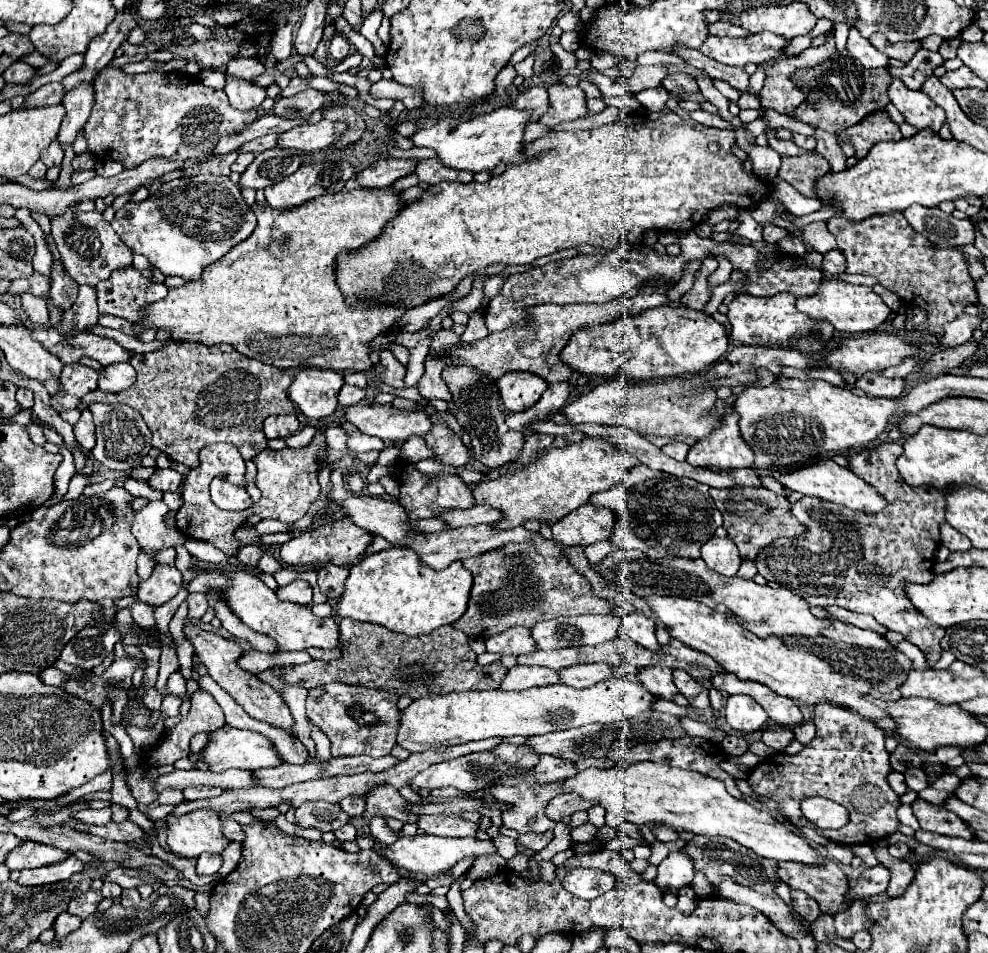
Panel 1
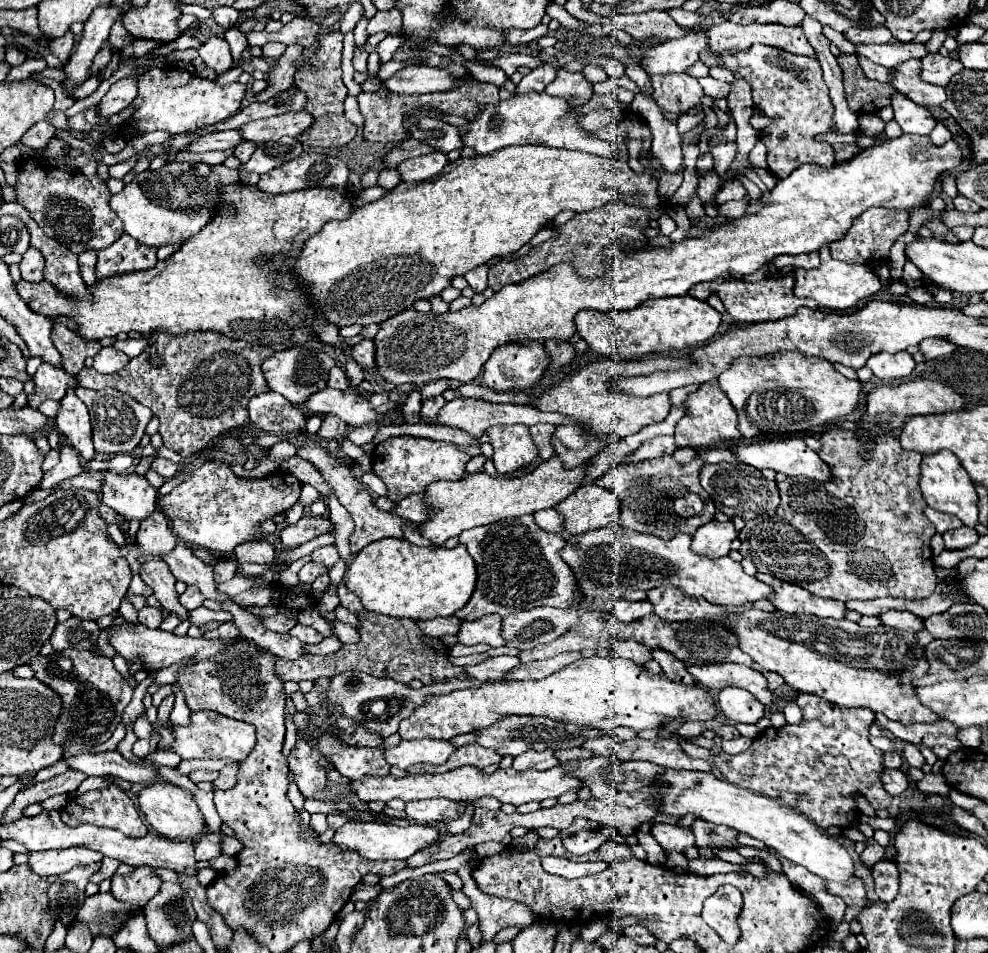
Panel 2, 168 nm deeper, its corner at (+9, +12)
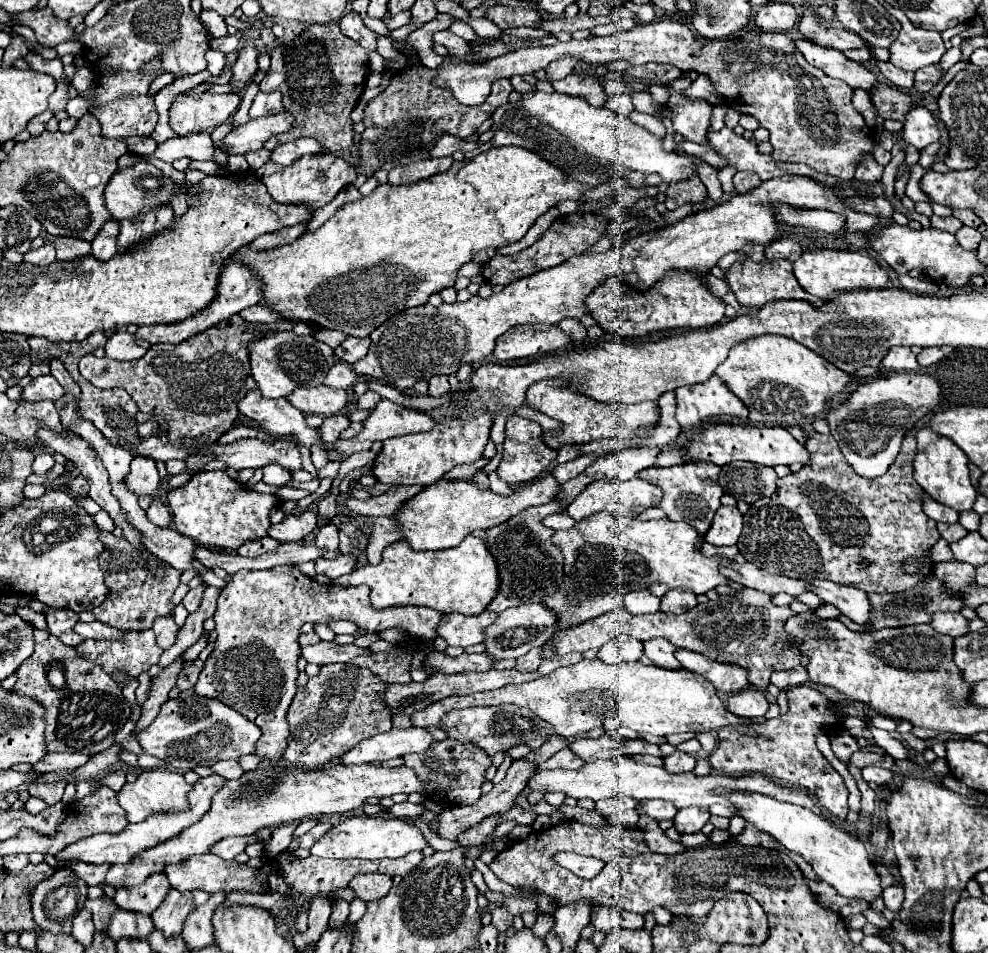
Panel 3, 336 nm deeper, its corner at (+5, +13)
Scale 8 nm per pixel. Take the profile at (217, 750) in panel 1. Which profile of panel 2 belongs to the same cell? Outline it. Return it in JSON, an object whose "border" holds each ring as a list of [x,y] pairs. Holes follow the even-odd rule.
{"border":[[[191,711],[189,725],[173,725],[171,735],[175,741],[171,743],[171,751],[175,751],[181,759],[235,759],[243,761],[247,753],[255,747],[255,727],[237,719],[227,719],[215,711]]]}

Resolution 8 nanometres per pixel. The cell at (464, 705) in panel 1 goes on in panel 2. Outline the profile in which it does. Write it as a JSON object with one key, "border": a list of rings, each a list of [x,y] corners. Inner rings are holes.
{"border":[[[585,657],[561,671],[539,681],[497,681],[477,689],[453,691],[431,697],[421,709],[401,721],[401,739],[451,739],[473,729],[483,729],[495,723],[501,715],[543,715],[561,723],[575,723],[601,731],[629,727],[635,733],[643,729],[659,729],[673,719],[709,721],[717,709],[709,695],[699,685],[669,681],[663,675],[653,675],[643,665],[621,657]]]}

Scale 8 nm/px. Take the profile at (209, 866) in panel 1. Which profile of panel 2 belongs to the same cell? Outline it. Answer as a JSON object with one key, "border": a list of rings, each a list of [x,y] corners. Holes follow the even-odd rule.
{"border":[[[205,833],[205,835],[201,835],[195,843],[195,859],[197,861],[211,861],[211,859],[219,857],[221,851],[223,851],[221,841],[223,841],[223,833]]]}

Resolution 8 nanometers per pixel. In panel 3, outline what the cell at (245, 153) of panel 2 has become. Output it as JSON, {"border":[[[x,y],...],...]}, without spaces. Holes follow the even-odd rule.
{"border":[[[261,148],[261,150],[255,150],[255,152],[249,152],[245,154],[247,156],[247,162],[251,168],[261,168],[265,162],[267,162],[267,156],[269,156],[269,150]]]}

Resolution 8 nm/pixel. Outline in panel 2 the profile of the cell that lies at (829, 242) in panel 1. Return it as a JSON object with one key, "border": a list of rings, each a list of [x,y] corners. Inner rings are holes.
{"border":[[[823,245],[819,250],[821,265],[817,269],[795,269],[795,289],[793,293],[797,297],[811,297],[819,303],[823,309],[831,311],[849,311],[851,307],[857,305],[857,301],[875,295],[881,289],[879,277],[867,267],[867,265],[847,265],[843,261],[833,259],[829,252],[829,245]]]}

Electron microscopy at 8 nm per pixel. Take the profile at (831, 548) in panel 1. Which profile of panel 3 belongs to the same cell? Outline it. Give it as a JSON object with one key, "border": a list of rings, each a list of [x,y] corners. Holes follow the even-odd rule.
{"border":[[[831,434],[809,436],[805,448],[811,452],[811,462],[795,474],[779,478],[775,496],[757,500],[755,506],[749,506],[749,512],[743,516],[743,534],[737,542],[737,548],[747,562],[767,572],[779,572],[781,576],[801,580],[821,578],[877,594],[905,592],[907,588],[923,584],[925,578],[933,574],[929,552],[939,540],[939,532],[935,520],[927,518],[923,512],[923,490],[913,478],[913,458],[917,454],[915,436],[907,434],[903,438],[903,446],[895,462],[883,476],[875,480],[859,476],[847,464]],[[905,558],[913,558],[919,564],[919,572],[903,572]]]}

